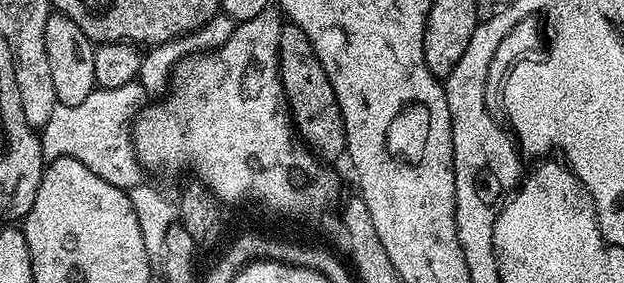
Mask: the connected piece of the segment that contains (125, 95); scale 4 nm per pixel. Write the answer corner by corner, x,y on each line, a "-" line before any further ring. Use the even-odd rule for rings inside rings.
140,81
123,84
120,88
95,88
83,104
70,106
58,105
55,112
47,119
47,124
40,127
41,151
46,160
54,158
74,158
79,164
87,164
95,176
107,180
107,184
115,184
115,188
128,192
131,188
142,185
143,167
137,156
137,149
133,146
133,123
143,109
147,95
141,87

